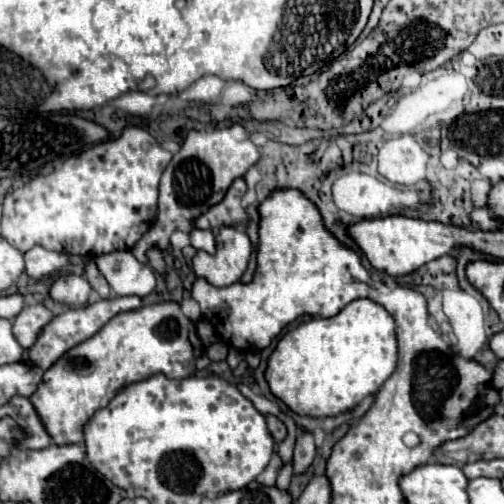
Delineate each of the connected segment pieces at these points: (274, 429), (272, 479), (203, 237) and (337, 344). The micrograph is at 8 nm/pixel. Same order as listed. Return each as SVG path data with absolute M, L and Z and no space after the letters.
M264 414L264 418L266 418L268 430L270 430L270 434L272 434L274 442L276 442L276 444L280 444L280 442L286 438L286 426L282 424L282 420L278 420L278 418L276 418L276 416L272 416L272 414Z
M274 452L274 454L272 454L270 464L268 464L268 466L266 466L258 476L256 476L256 480L258 480L260 484L274 486L274 484L276 484L276 476L278 476L280 468L282 468L282 458L280 458L280 454L278 454L278 452Z
M192 230L190 232L190 244L196 250L214 252L214 234L210 230Z
M368 298L354 300L346 304L332 318L314 318L300 324L296 330L286 332L276 350L272 352L266 368L266 380L274 396L278 396L292 412L302 416L338 416L346 410L358 406L366 396L376 394L388 376L396 370L398 350L396 350L396 332L394 318L376 302Z

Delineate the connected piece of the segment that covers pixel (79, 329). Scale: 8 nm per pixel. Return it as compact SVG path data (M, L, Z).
M116 296L116 298L106 298L106 300L100 300L100 302L94 302L94 304L86 304L82 308L70 308L70 310L64 310L60 314L56 314L38 334L36 342L28 348L28 360L32 364L38 364L42 370L48 370L66 350L70 350L72 346L88 340L90 336L94 336L112 316L120 314L120 312L126 312L126 310L134 310L134 308L140 308L142 306L142 300L138 296Z

